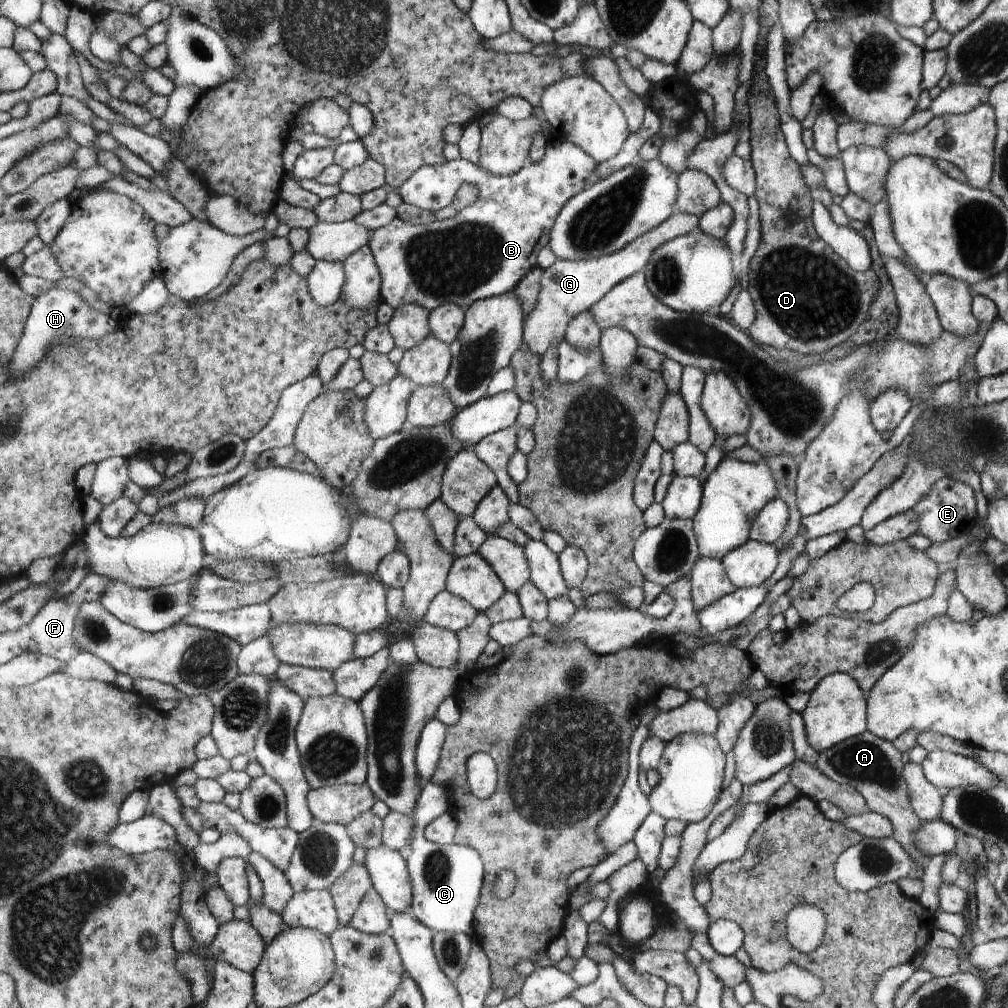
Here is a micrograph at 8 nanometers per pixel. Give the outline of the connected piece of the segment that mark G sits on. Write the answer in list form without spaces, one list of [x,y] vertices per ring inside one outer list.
[[[677,211],[667,222],[653,228],[645,236],[637,238],[635,242],[631,242],[627,248],[619,250],[617,254],[601,256],[601,258],[593,260],[583,260],[583,262],[555,260],[550,267],[544,270],[539,302],[537,302],[534,312],[531,312],[529,318],[525,320],[524,342],[527,342],[529,350],[543,358],[551,346],[559,348],[567,336],[567,328],[569,328],[573,318],[577,318],[579,314],[591,309],[620,282],[635,274],[643,273],[646,264],[649,264],[649,260],[653,256],[653,252],[657,252],[657,248],[661,248],[663,244],[667,244],[678,236],[687,234],[697,226],[699,226],[697,216],[689,216],[689,214]]]

